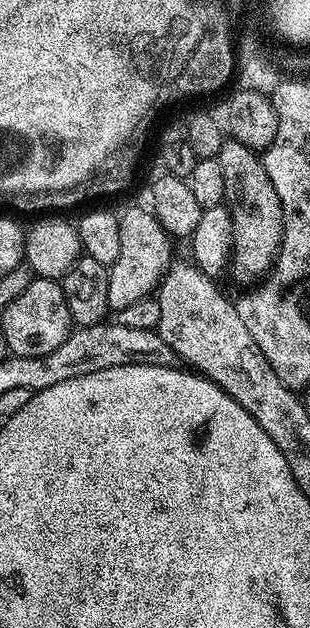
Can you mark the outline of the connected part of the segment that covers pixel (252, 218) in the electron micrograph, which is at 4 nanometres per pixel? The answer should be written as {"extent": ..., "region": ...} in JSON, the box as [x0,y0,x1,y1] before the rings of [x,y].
{"extent":[216,138,283,274],"region":[[[230,138],[224,139],[224,142],[222,144],[222,148],[219,151],[218,155],[216,156],[216,160],[219,161],[221,165],[221,170],[224,171],[224,177],[225,177],[225,186],[226,186],[226,192],[227,192],[227,198],[228,201],[232,202],[233,206],[231,206],[232,210],[232,217],[233,217],[233,226],[235,227],[234,231],[234,255],[235,255],[235,262],[243,267],[243,268],[252,268],[255,272],[260,272],[260,274],[266,273],[273,265],[274,265],[274,259],[278,255],[279,250],[279,244],[282,240],[282,234],[283,234],[283,207],[280,204],[280,198],[277,197],[277,192],[275,189],[273,189],[273,182],[269,178],[268,171],[265,170],[265,166],[263,164],[262,157],[254,151],[252,148],[249,148],[247,145],[244,145],[243,143],[233,140]]]}

